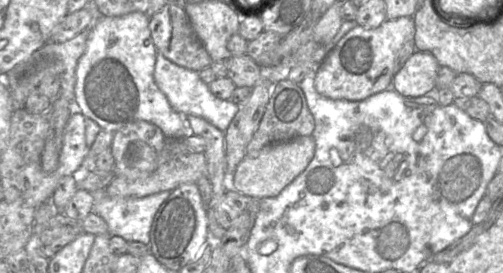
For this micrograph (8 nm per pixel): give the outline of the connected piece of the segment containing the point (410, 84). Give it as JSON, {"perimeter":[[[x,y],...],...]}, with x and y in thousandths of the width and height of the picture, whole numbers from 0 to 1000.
{"perimeter":[[[827,183],[781,278],[777,322],[805,355],[849,348],[867,322],[873,245],[857,194]]]}

